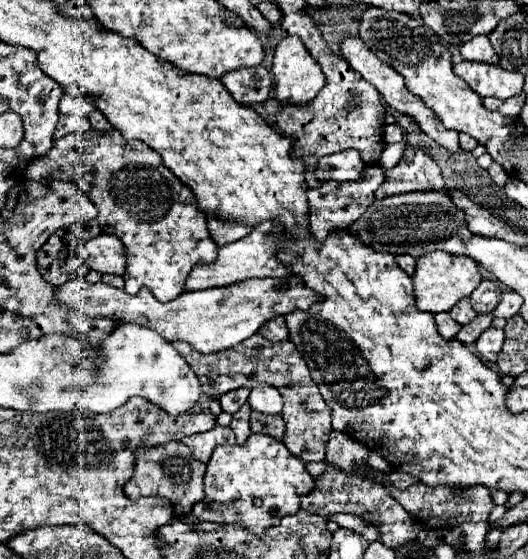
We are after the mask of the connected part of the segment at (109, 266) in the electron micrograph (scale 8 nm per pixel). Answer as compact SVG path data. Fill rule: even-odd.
M99 234L85 242L77 258L83 260L91 270L97 270L101 274L123 274L125 272L125 248L117 236L111 234Z

